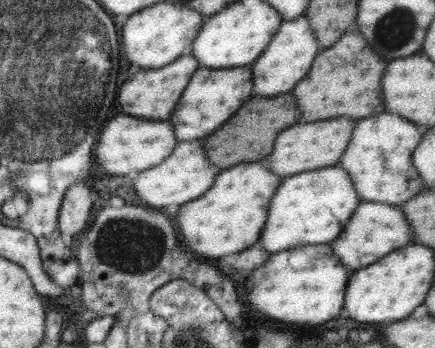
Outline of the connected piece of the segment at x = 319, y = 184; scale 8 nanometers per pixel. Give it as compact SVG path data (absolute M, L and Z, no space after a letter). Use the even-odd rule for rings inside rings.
M340 165L305 171L281 181L277 195L269 204L267 225L261 234L261 245L269 253L279 253L305 245L331 244L341 235L353 212L361 203L349 173Z

